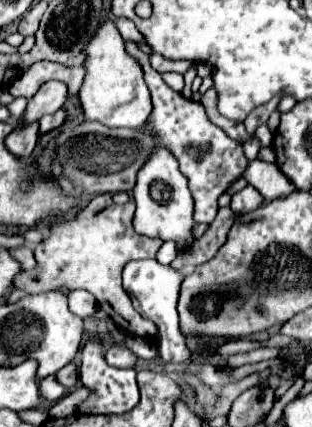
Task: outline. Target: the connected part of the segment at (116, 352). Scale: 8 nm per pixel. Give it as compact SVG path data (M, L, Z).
M125 336L120 337L120 343L111 344L107 352L107 362L115 368L135 368L137 356L125 346Z

